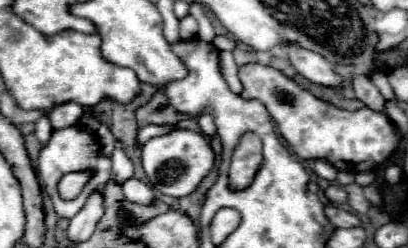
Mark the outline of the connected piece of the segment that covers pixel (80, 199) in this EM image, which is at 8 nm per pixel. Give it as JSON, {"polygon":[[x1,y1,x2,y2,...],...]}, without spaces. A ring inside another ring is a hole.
{"polygon":[[75,125,75,127,67,127,67,129,61,129,61,131,53,131,51,133,51,139,49,143,41,149,41,155,39,155,39,165,37,165,37,175,39,175,39,181,43,183,45,191,51,195,53,199,53,205,55,205,55,211,59,217,73,217,85,203,87,195,99,185,99,189,103,191,107,179,111,177,111,159,103,157,101,151,99,151,99,143,95,139,95,135,91,135,87,129],[81,171,91,171,93,177,89,179,89,183,83,187,83,191,75,197,75,199,65,199,59,195,59,181,63,179,63,175,67,173,81,173]]}

